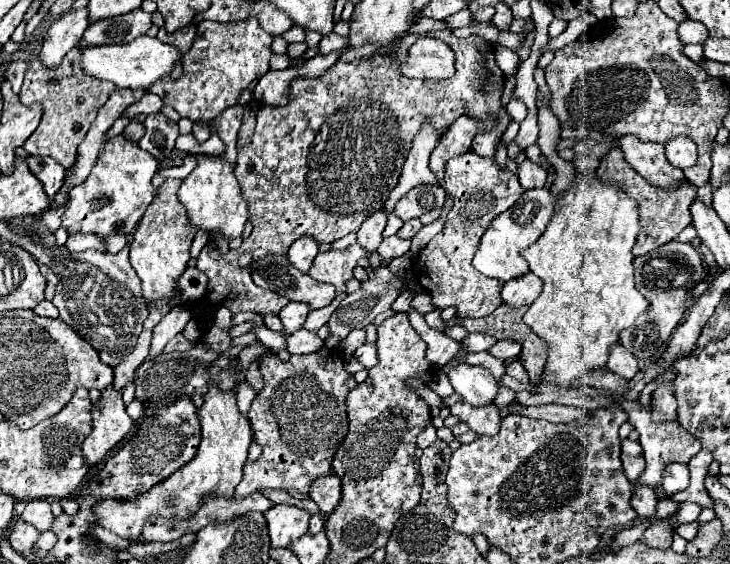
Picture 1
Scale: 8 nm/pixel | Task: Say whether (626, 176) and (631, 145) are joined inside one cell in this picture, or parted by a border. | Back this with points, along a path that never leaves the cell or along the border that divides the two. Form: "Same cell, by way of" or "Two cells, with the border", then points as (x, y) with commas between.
Two cells, with the border (617, 144), (623, 151), (625, 160), (649, 184), (652, 184), (654, 187), (659, 187), (662, 189), (676, 189), (676, 187), (682, 186), (687, 181)

